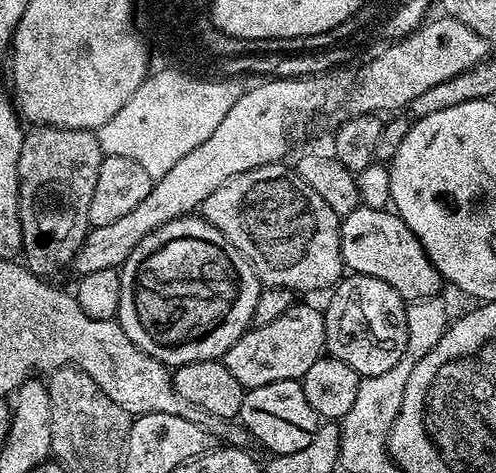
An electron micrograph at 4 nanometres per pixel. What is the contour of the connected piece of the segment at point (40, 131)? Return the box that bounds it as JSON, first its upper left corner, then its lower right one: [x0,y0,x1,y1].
[17,125,105,279]

